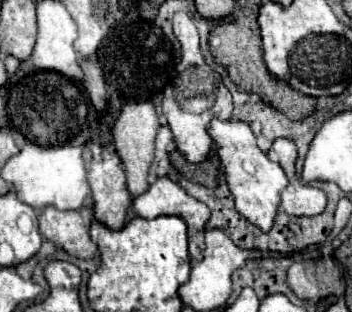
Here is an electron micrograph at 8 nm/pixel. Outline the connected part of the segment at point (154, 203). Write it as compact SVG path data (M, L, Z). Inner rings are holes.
M158 177L144 195L138 195L136 199L132 199L130 211L138 217L150 219L150 217L160 217L160 215L176 215L180 217L186 225L188 225L188 253L192 261L200 261L202 253L204 253L204 225L210 219L210 211L204 203L200 203L198 199L190 197L182 187L178 187L174 181L170 181L168 177Z

